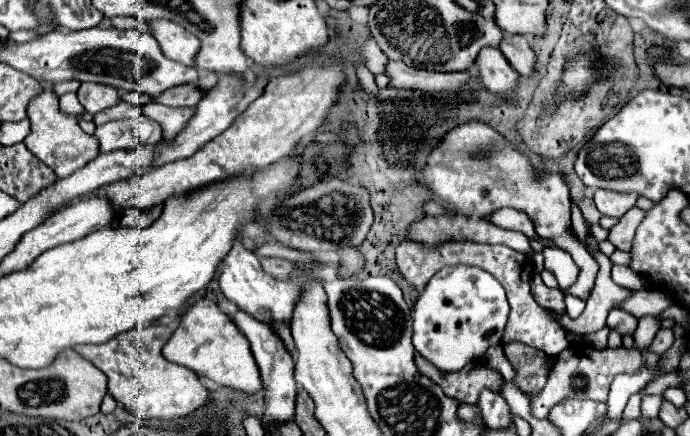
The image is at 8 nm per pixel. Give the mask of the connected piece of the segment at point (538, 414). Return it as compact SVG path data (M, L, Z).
M587 342L571 344L565 352L557 356L555 366L549 372L549 380L541 394L531 398L531 414L535 418L547 418L551 408L567 398L579 398L579 400L607 400L609 384L617 374L633 374L639 372L643 366L643 356L637 348L603 348L595 350Z

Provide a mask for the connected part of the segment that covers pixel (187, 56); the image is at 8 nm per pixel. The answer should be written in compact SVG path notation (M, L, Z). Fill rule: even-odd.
M153 20L147 24L151 26L153 36L161 44L161 50L167 58L185 62L187 66L195 66L195 56L201 48L201 40L197 40L197 36L169 20Z

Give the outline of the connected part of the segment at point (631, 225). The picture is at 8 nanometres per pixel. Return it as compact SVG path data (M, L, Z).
M633 206L629 212L625 212L621 216L621 220L617 222L617 226L611 228L609 232L609 240L619 248L629 252L633 246L633 238L635 238L635 230L641 224L641 220L645 218L645 210Z

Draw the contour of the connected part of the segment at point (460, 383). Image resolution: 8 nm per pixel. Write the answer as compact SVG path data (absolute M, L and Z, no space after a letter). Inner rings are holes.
M415 354L415 364L417 364L419 372L429 376L433 382L437 382L447 396L467 402L467 404L477 404L477 396L479 396L481 388L491 388L491 390L499 392L499 388L503 384L501 374L497 370L489 368L485 362L467 364L465 368L461 368L457 372L441 372L441 370L437 370L435 364L425 360L421 354Z

